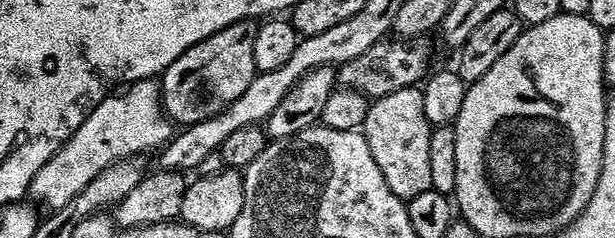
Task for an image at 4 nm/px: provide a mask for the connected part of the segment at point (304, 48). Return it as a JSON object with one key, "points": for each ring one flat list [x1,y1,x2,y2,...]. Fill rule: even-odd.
{"points":[[313,37,302,38,297,51,293,51,293,55,283,66,277,67,274,71,256,73,253,83,249,83,249,87,245,87,245,91,226,109,214,114,209,119,199,121,196,125,184,128,183,134,177,136,160,153,156,166,163,171,188,171,187,169,197,168,214,149,216,152,223,146,225,139,229,139,229,135,233,135,235,131,241,131,241,127,266,122,267,118,281,103,281,99,285,99,285,95,289,95,291,88,309,70,318,66,318,63,315,62,315,39]]}

